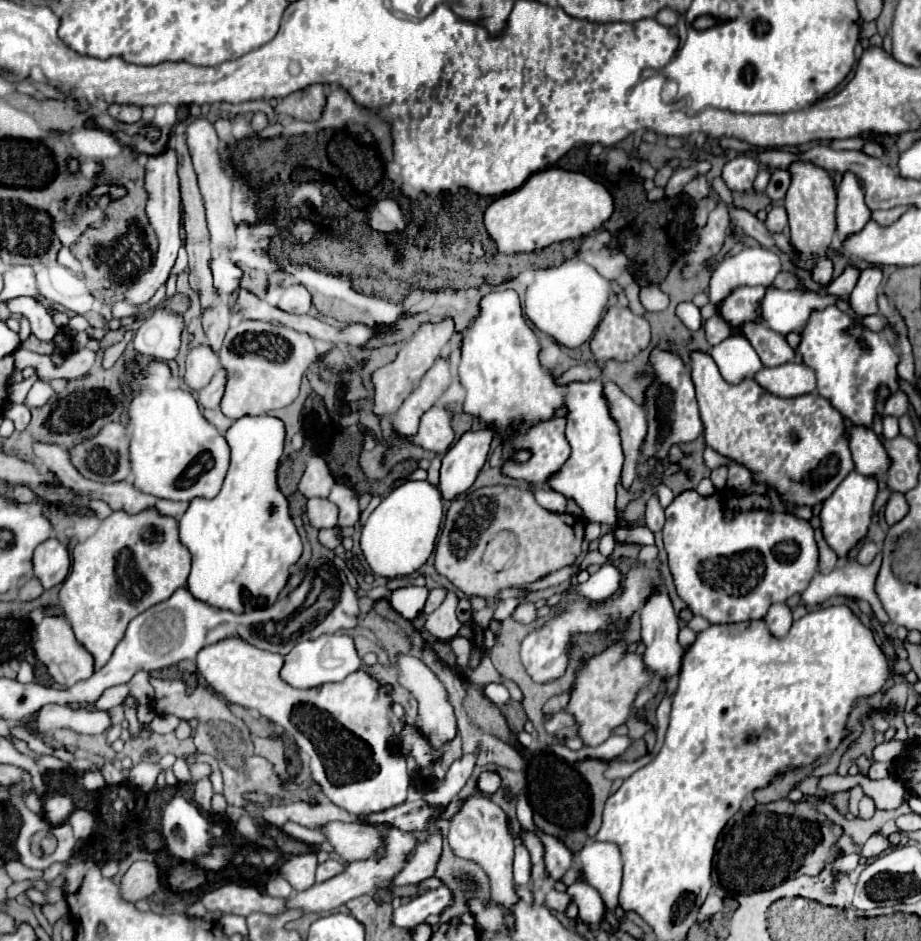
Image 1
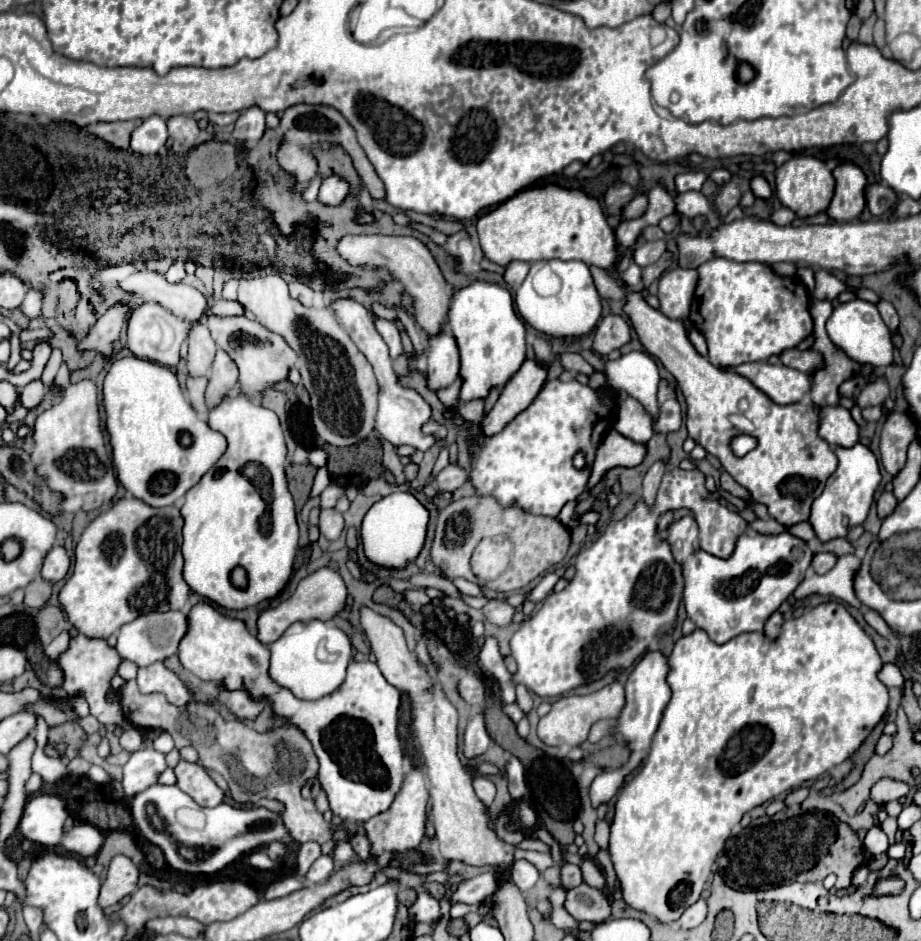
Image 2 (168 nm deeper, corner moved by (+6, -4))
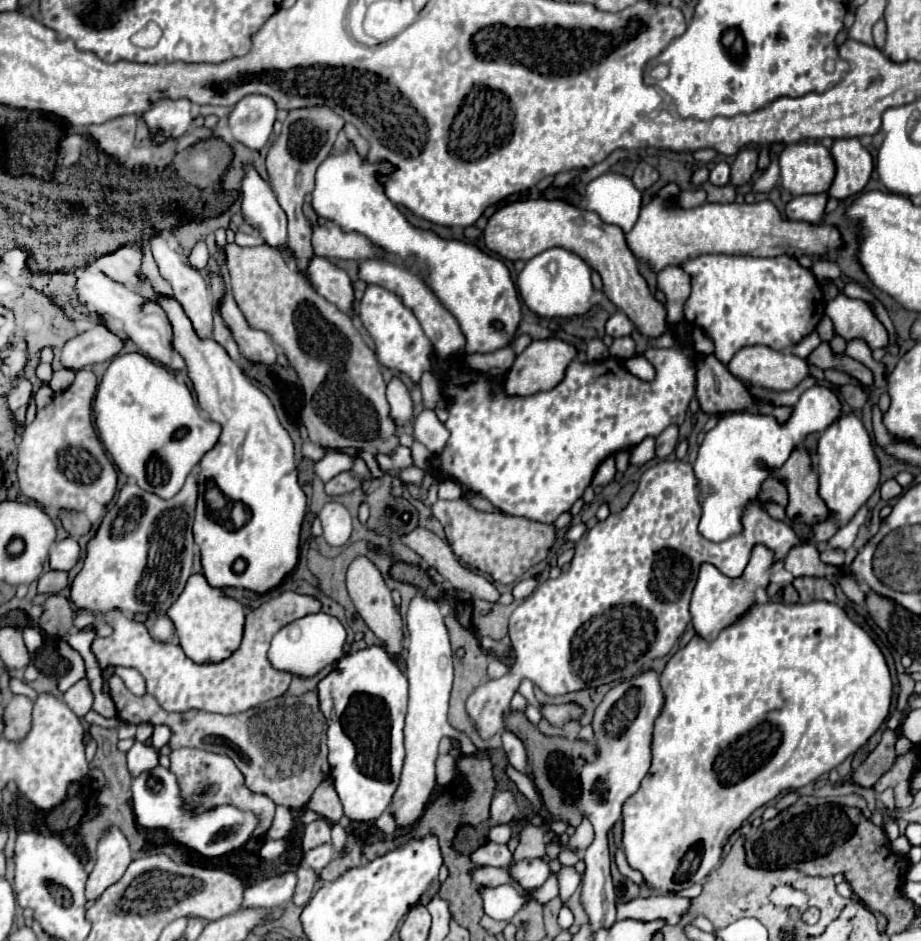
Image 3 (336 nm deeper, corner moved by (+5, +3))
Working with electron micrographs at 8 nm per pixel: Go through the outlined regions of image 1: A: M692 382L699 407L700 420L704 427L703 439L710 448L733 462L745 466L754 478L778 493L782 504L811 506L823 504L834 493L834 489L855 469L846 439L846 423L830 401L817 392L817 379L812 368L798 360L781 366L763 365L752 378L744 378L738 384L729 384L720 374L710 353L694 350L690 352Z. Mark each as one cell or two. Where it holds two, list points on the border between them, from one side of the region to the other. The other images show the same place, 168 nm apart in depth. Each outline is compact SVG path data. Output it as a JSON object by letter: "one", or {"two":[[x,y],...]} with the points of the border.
{"A":{"two":[[752,377],[765,389],[781,397],[794,397],[810,391],[814,392]]}}

